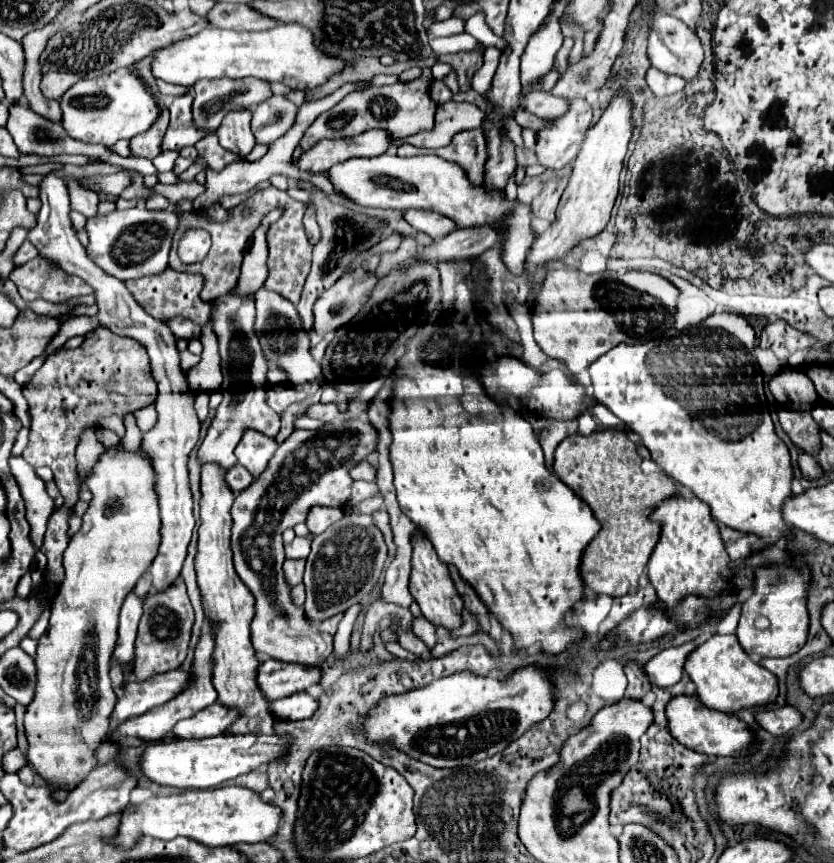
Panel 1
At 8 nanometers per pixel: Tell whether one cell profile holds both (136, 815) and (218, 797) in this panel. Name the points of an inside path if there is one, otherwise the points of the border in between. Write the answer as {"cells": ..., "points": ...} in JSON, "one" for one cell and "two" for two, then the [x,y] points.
{"cells":"one","points":[[181,811],[221,806]]}

